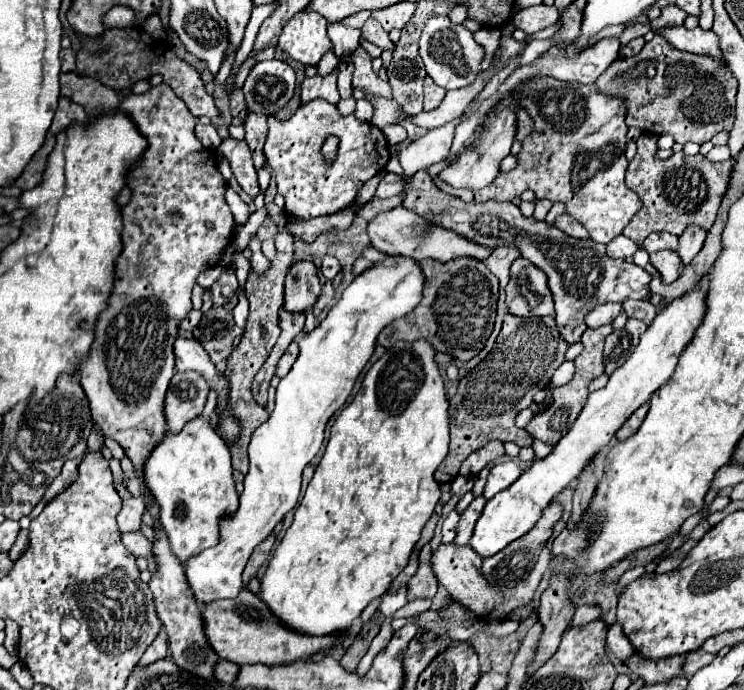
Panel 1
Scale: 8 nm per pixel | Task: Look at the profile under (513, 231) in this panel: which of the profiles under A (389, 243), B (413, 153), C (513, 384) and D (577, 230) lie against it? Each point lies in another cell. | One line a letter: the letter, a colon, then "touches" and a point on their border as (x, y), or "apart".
A: touches (463, 236)
B: touches (415, 173)
C: touches (559, 330)
D: touches (569, 234)

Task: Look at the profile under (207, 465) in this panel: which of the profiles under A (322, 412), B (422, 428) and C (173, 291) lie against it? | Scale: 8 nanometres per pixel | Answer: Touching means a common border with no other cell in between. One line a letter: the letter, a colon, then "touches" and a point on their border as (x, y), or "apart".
A: touches (218, 531)
B: apart
C: touches (148, 453)

